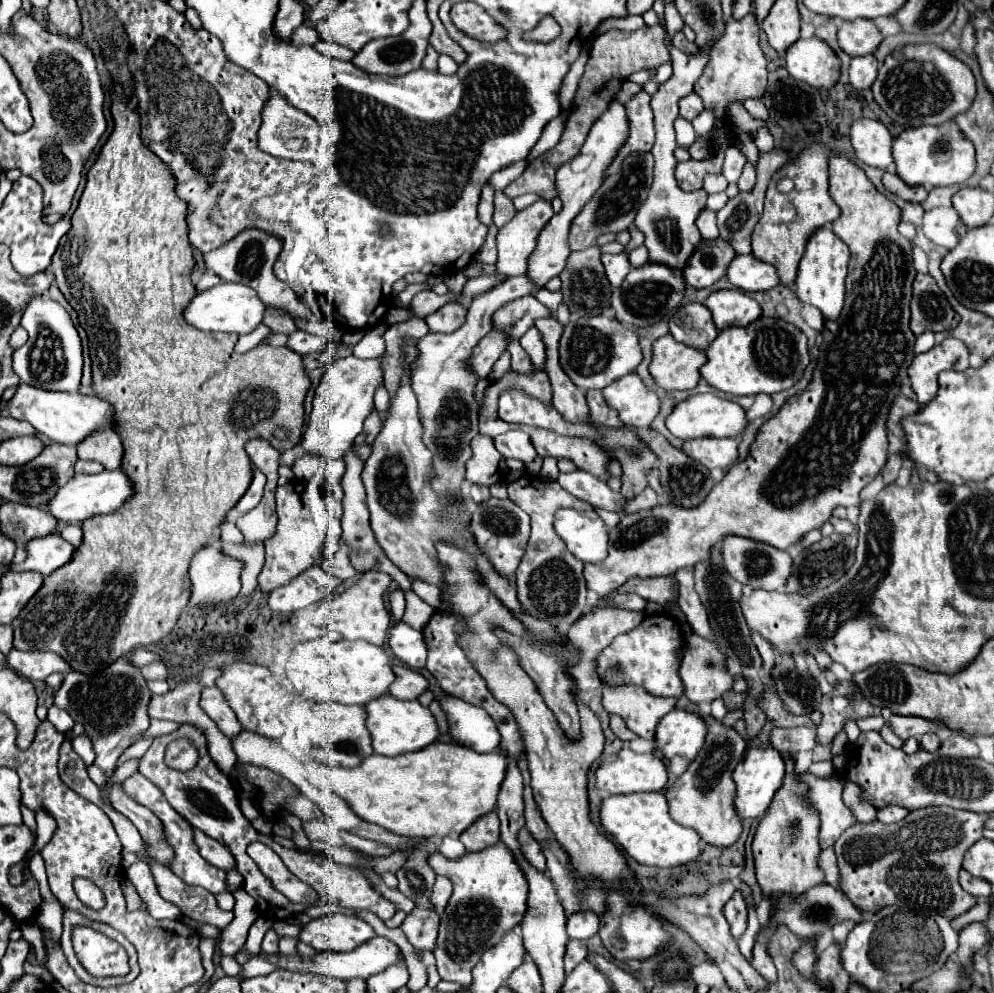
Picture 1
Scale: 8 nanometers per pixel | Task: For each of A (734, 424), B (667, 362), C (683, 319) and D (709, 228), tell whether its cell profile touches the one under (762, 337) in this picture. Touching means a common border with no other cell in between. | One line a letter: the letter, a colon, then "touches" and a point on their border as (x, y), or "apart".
A: touches (719, 393)
B: touches (702, 367)
C: touches (713, 341)
D: apart

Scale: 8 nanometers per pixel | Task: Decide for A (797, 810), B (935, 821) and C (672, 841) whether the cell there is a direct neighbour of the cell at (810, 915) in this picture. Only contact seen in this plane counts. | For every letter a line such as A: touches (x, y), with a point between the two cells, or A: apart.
A: touches (795, 895)
B: touches (853, 902)
C: apart

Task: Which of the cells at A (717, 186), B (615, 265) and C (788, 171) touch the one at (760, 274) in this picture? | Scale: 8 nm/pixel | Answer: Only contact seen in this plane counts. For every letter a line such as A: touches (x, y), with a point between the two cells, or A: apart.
A: apart
B: apart
C: touches (768, 263)

